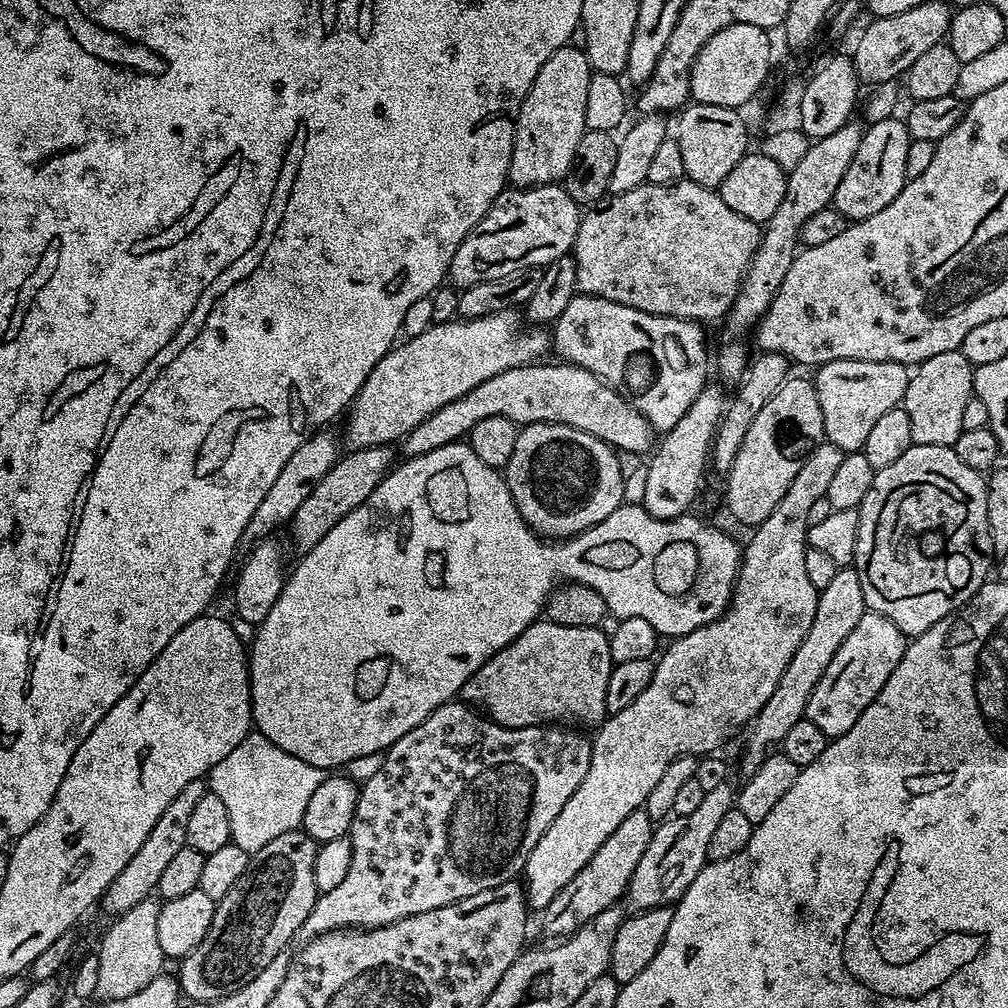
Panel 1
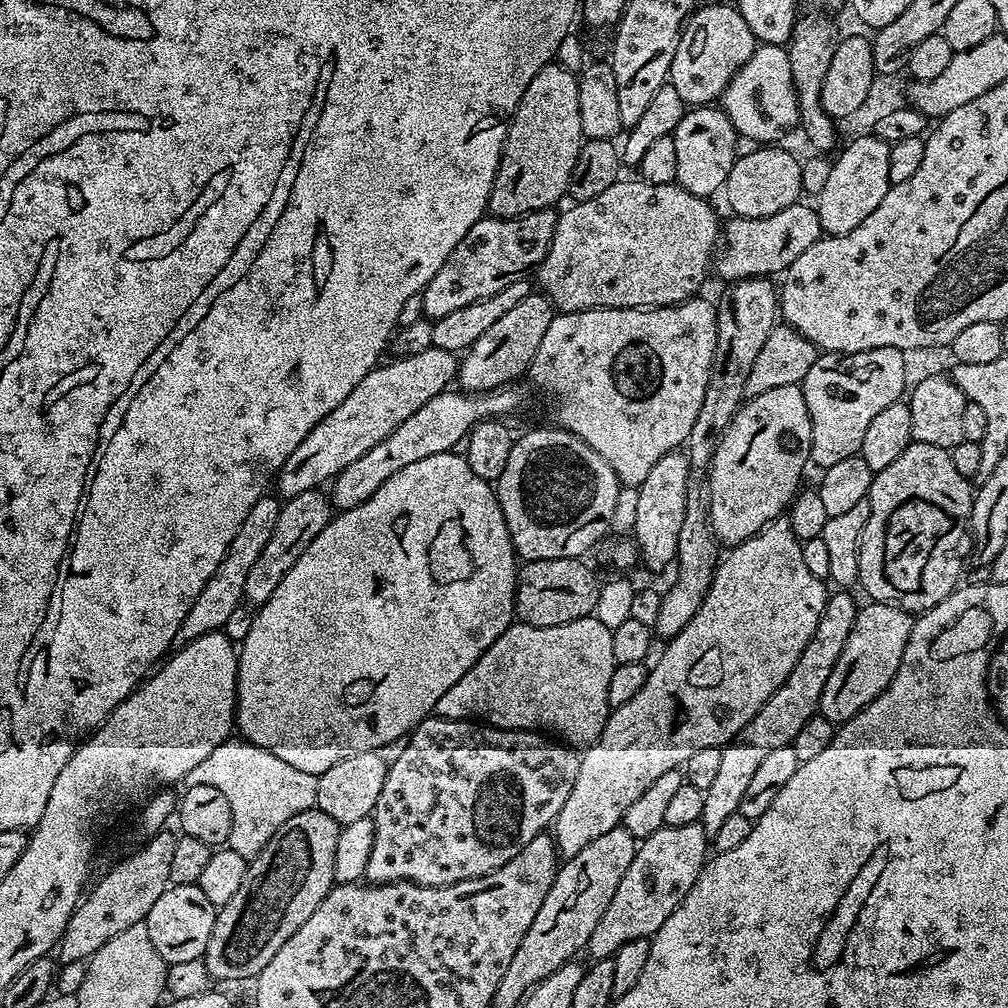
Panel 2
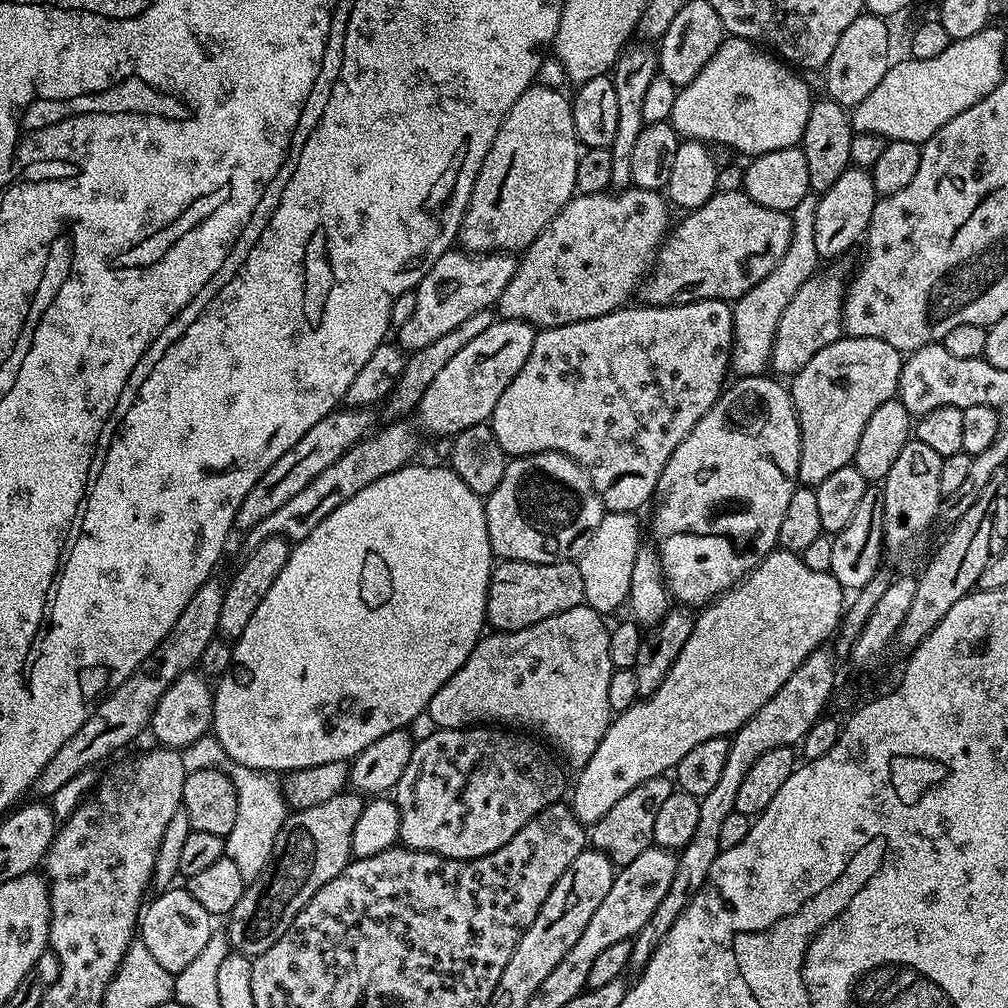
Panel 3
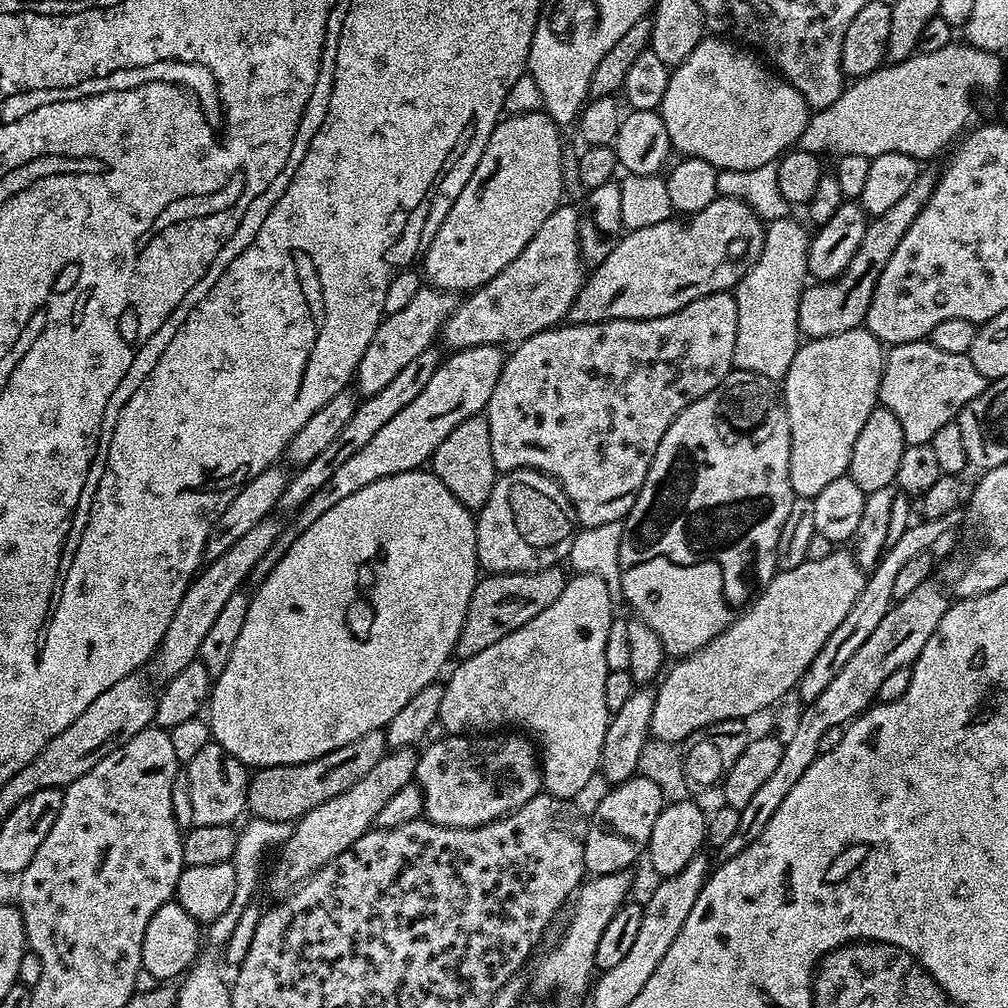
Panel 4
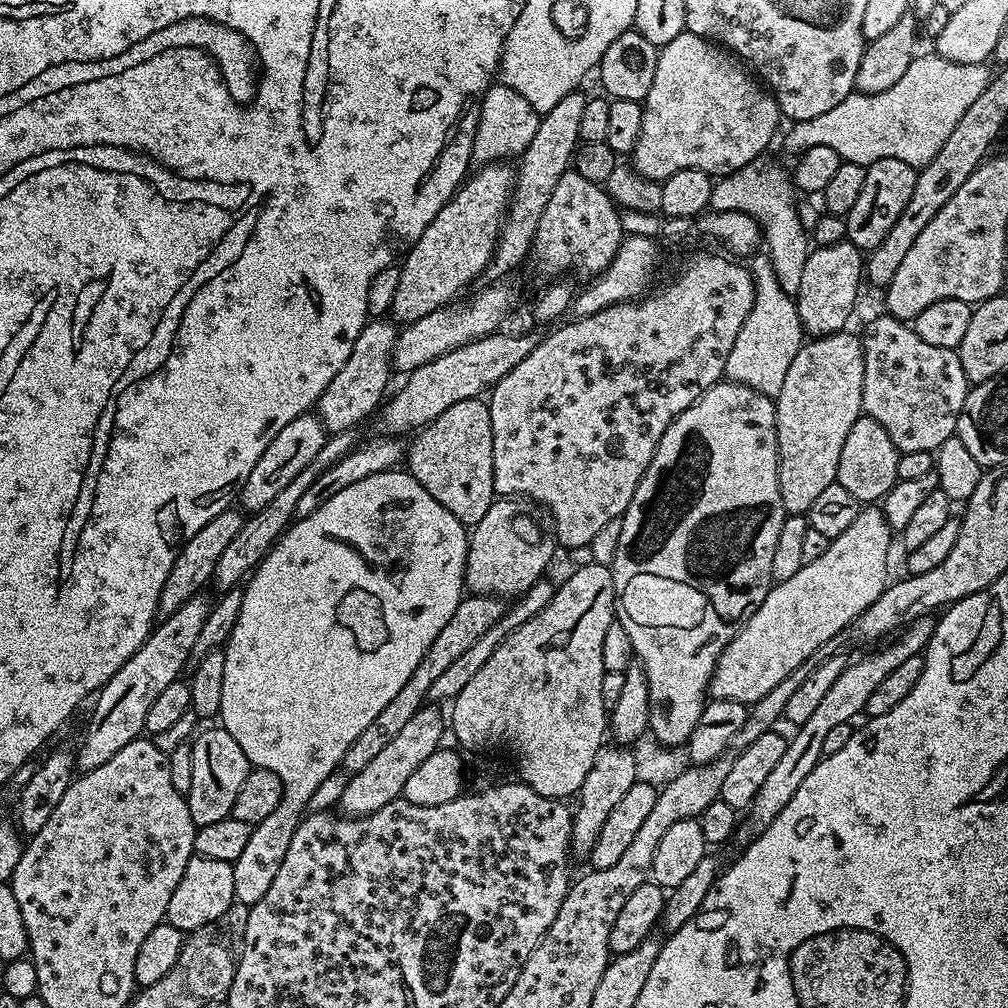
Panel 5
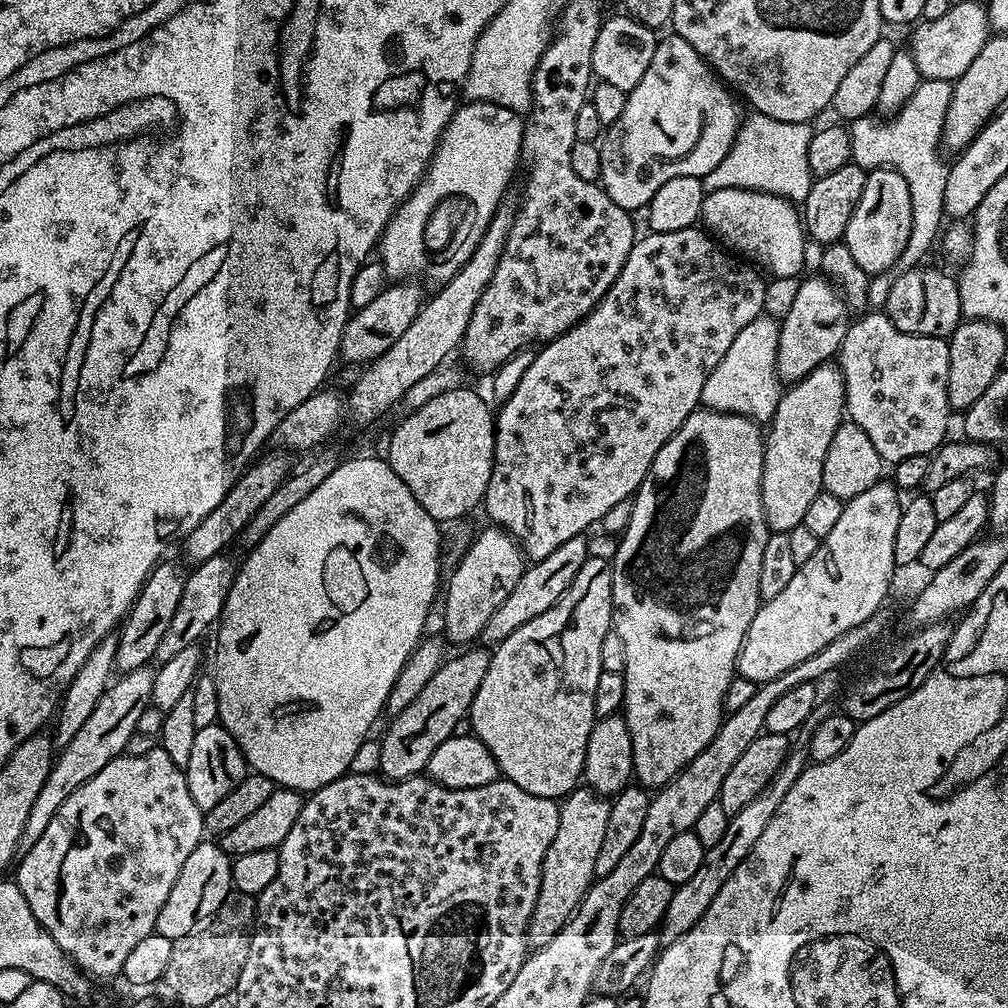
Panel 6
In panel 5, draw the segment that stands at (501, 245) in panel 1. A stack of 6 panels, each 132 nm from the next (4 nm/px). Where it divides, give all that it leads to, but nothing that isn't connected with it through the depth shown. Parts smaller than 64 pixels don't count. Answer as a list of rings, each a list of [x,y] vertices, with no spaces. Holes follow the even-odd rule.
[[[388,318],[369,319],[360,331],[350,358],[346,358],[346,366],[342,366],[342,370],[334,374],[330,386],[326,386],[326,390],[316,401],[315,411],[329,433],[351,432],[357,427],[355,424],[362,423],[368,415],[371,417],[381,407],[389,391],[388,375],[393,375],[394,372],[392,351],[397,331],[397,325]]]

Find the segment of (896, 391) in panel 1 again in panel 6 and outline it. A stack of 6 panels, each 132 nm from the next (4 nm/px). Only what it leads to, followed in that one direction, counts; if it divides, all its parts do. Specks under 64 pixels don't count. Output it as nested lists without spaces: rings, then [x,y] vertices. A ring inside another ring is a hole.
[[[835,363],[819,364],[806,378],[795,381],[792,388],[781,395],[778,410],[772,415],[766,428],[764,441],[764,461],[762,462],[762,506],[766,522],[772,532],[789,532],[794,526],[804,523],[806,509],[813,498],[818,498],[824,483],[822,482],[822,462],[826,462],[826,450],[830,450],[830,441],[838,426],[845,419],[844,375]]]

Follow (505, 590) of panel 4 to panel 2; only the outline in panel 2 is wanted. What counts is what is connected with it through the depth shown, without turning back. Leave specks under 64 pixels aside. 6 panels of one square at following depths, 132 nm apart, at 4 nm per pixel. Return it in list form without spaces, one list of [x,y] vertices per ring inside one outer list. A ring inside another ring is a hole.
[[[554,558],[521,563],[516,573],[515,619],[522,624],[545,628],[593,615],[601,585],[584,562],[580,558]]]

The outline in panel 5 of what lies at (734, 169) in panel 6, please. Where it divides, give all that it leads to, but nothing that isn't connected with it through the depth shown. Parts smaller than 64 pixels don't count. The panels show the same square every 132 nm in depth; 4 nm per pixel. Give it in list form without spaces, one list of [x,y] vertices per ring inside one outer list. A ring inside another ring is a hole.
[[[761,158],[742,166],[736,172],[719,177],[712,185],[708,203],[708,208],[714,212],[734,210],[754,218],[766,248],[768,244],[766,255],[774,266],[778,286],[782,286],[782,290],[786,290],[786,294],[793,298],[798,294],[798,285],[802,283],[802,270],[810,251],[810,236],[799,221],[797,201],[789,169],[784,169],[780,164],[771,164],[768,158]]]

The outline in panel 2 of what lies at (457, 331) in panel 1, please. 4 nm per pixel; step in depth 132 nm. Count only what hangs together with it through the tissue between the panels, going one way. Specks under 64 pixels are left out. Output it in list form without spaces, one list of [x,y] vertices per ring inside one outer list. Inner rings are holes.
[[[430,347],[422,350],[422,354],[401,356],[393,361],[393,364],[384,362],[370,369],[366,378],[362,378],[362,382],[358,382],[358,386],[354,386],[354,390],[350,390],[350,394],[346,394],[346,398],[342,398],[342,402],[338,402],[338,406],[334,406],[334,410],[330,410],[330,414],[322,418],[322,422],[318,422],[318,426],[314,426],[314,430],[310,430],[306,438],[302,438],[302,442],[298,442],[294,454],[286,458],[274,480],[274,488],[277,488],[275,491],[281,497],[297,496],[327,485],[332,477],[339,474],[346,466],[350,466],[350,462],[362,458],[362,454],[366,454],[370,446],[378,446],[378,442],[382,442],[386,434],[394,434],[394,430],[402,426],[402,422],[406,422],[406,418],[410,418],[410,414],[414,414],[418,406],[423,406],[425,402],[430,402],[430,398],[445,391],[451,385],[448,383],[451,380],[453,383],[458,376],[457,353],[447,352],[441,348]]]

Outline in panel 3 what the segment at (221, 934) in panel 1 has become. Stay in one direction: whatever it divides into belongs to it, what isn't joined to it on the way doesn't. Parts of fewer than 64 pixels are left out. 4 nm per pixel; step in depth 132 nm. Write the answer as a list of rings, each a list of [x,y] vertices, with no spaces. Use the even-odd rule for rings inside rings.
[[[345,790],[334,798],[326,798],[326,802],[318,802],[318,806],[301,808],[285,818],[266,866],[258,878],[245,887],[242,898],[238,898],[238,906],[226,917],[228,947],[233,953],[255,958],[270,950],[270,946],[286,934],[306,902],[310,902],[330,878],[342,874],[348,861],[353,859],[354,825],[365,803],[363,795]]]

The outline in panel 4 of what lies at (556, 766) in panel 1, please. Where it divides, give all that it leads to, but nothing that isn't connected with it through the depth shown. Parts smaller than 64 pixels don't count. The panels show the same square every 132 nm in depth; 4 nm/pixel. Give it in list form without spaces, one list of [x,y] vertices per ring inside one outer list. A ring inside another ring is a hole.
[[[444,734],[441,737],[441,740],[436,740],[433,744],[425,743],[419,749],[414,777],[415,783],[420,786],[420,793],[424,795],[424,816],[438,826],[477,828],[507,816],[518,806],[530,802],[530,798],[541,795],[542,777],[538,752],[527,735]]]

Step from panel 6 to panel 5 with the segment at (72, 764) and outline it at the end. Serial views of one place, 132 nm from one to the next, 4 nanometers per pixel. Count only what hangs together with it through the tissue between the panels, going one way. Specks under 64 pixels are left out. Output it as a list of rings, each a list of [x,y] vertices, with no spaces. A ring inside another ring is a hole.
[[[204,594],[192,596],[190,602],[178,606],[174,614],[163,617],[144,640],[143,646],[104,683],[95,697],[96,705],[92,708],[84,741],[81,742],[80,749],[75,749],[74,752],[74,764],[81,773],[102,766],[102,762],[110,762],[110,758],[114,758],[114,754],[118,754],[122,746],[144,732],[150,705],[154,703],[154,698],[158,698],[161,690],[166,690],[166,686],[181,679],[180,671],[193,657],[194,642],[198,640],[198,633],[202,631],[202,625],[211,609],[212,604]]]

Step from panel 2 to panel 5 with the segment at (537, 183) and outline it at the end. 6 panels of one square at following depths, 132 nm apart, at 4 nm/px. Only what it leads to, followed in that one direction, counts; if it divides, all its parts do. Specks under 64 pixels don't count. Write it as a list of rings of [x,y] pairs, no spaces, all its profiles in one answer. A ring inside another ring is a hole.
[[[497,162],[476,170],[480,172],[473,171],[408,249],[399,265],[401,277],[390,311],[393,321],[405,325],[426,318],[426,314],[453,303],[475,276],[485,275],[496,250],[496,237],[500,235],[508,201],[512,199],[514,172],[508,167],[507,163]]]

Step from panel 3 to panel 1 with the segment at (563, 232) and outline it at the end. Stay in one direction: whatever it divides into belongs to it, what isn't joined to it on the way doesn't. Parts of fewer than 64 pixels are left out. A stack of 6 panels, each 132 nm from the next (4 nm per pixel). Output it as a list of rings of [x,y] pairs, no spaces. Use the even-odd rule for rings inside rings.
[[[690,179],[680,180],[677,184],[639,184],[634,190],[617,192],[609,195],[603,202],[589,207],[580,217],[576,244],[572,248],[571,255],[576,261],[576,286],[585,296],[597,296],[606,298],[610,302],[618,302],[622,306],[630,306],[634,310],[642,310],[651,316],[669,316],[670,318],[682,318],[683,320],[716,320],[727,317],[728,307],[734,302],[734,298],[740,289],[742,278],[754,258],[754,254],[760,245],[762,235],[761,225],[754,223],[750,218],[742,218],[742,214],[734,214],[726,202],[722,202],[719,191],[698,186],[698,182]]]

